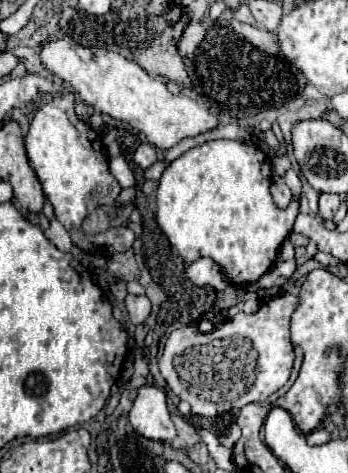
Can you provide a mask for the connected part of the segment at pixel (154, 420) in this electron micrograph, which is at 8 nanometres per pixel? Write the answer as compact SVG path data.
M147 386L137 392L133 408L129 412L129 428L147 440L171 444L177 436L175 424L165 404L165 392Z

